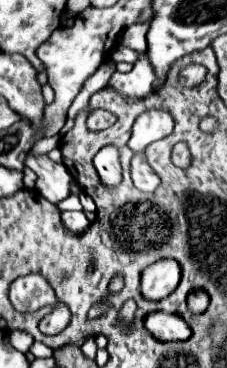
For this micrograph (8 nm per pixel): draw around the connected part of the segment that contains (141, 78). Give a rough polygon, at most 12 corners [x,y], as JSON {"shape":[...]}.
{"shape":[[140,53],[134,69],[114,75],[108,85],[128,97],[152,91],[156,73]]}

